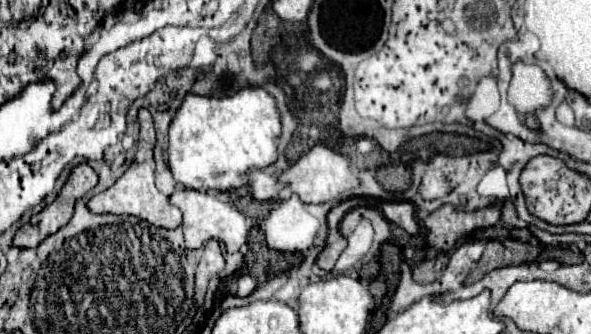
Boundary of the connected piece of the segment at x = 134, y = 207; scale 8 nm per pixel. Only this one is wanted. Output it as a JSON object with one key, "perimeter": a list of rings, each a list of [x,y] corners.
{"perimeter":[[[139,109],[139,123],[141,123],[141,137],[139,137],[139,147],[135,161],[131,167],[121,175],[113,187],[107,191],[93,195],[89,201],[89,209],[93,213],[115,213],[115,215],[135,215],[145,221],[149,221],[155,227],[165,227],[165,229],[175,229],[181,225],[181,211],[169,203],[169,199],[159,193],[155,185],[156,164],[153,161],[153,147],[156,143],[156,133],[153,129],[153,117],[147,109]]]}

